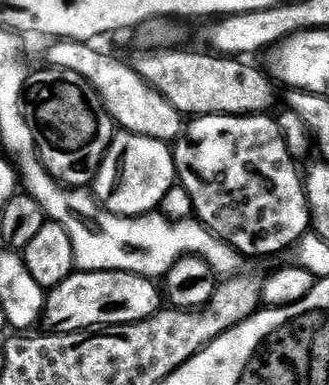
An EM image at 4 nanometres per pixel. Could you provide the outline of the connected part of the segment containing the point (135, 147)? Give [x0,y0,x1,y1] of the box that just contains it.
[91,131,176,217]

